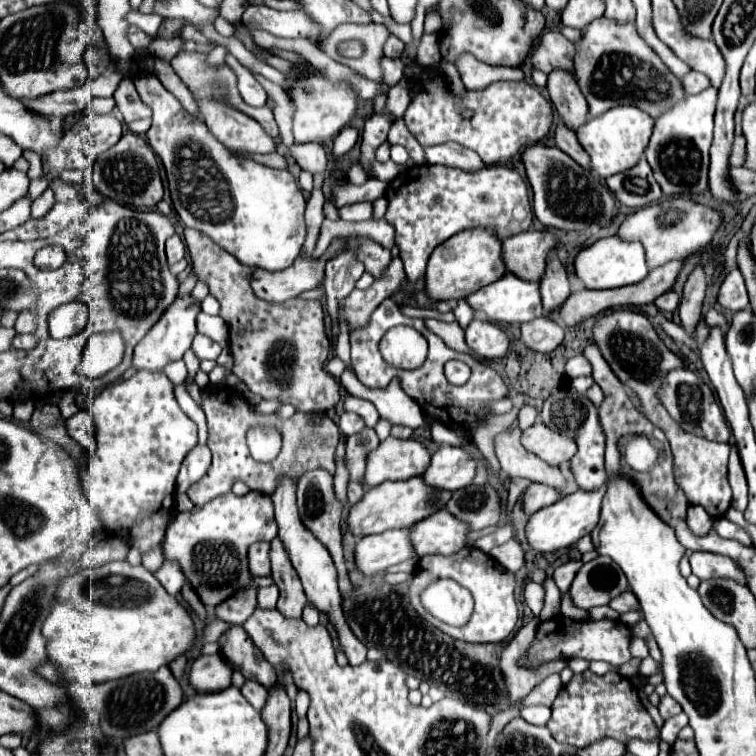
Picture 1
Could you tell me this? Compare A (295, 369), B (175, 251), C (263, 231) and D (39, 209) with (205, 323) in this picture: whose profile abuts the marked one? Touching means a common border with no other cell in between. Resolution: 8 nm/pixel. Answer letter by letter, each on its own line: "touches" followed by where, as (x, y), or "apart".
A: touches (227, 327)
B: apart
C: apart
D: apart

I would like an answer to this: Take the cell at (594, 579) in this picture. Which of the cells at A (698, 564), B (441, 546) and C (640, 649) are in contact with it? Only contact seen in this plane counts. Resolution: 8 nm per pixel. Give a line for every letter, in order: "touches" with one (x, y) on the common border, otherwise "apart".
A: apart
B: apart
C: apart

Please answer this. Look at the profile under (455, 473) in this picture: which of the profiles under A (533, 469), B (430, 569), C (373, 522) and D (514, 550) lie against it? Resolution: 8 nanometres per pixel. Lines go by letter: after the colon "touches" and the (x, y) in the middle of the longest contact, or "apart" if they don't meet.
A: apart
B: apart
C: touches (435, 486)
D: apart

